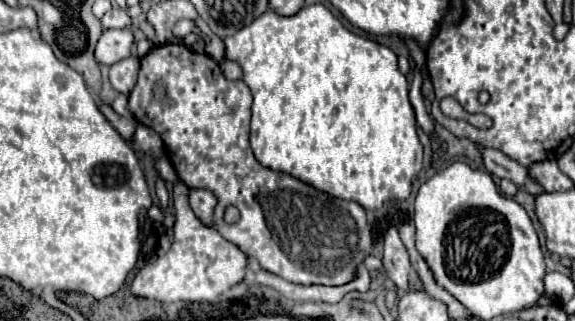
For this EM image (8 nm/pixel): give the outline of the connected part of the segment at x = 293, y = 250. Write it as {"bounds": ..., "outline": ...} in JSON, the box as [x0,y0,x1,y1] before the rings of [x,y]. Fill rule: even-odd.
{"bounds":[129,44,371,286],"outline":[[[165,44],[151,50],[139,70],[139,80],[129,96],[129,108],[133,116],[153,128],[165,144],[177,176],[189,188],[207,188],[211,190],[219,204],[215,208],[215,224],[219,234],[239,246],[241,252],[259,260],[261,268],[277,274],[295,284],[321,284],[321,286],[343,286],[355,278],[357,264],[361,264],[371,254],[371,226],[365,218],[365,210],[349,200],[333,198],[325,192],[315,190],[313,186],[301,184],[299,180],[269,170],[261,166],[249,146],[249,120],[251,120],[251,90],[243,80],[229,82],[219,64],[207,56],[189,50],[179,44]],[[161,80],[167,86],[167,100],[161,104],[153,98],[153,86]],[[235,206],[241,212],[239,222],[227,224],[223,220],[225,208]]]}

